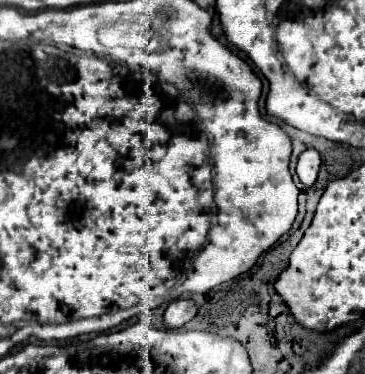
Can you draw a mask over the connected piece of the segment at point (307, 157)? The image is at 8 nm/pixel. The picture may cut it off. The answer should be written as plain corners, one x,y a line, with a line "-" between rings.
310,148
310,150
306,150
298,156
296,174
298,174
298,178
304,186
314,184
314,180
318,176
318,170
320,170
320,154
314,148

